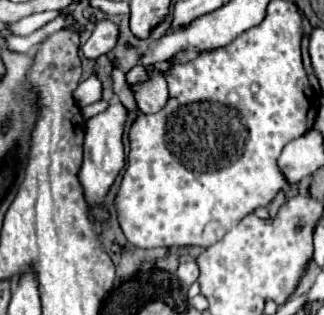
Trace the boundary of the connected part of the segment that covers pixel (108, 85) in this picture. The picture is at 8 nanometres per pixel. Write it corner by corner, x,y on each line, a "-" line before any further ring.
104,54
104,56
100,56
98,60
96,60
96,66
94,66
94,70
96,70
96,74
100,76
100,80
102,80
102,86
104,86
104,100
106,102
110,102
112,98
114,98
114,88
112,88
112,68
114,68
114,62

